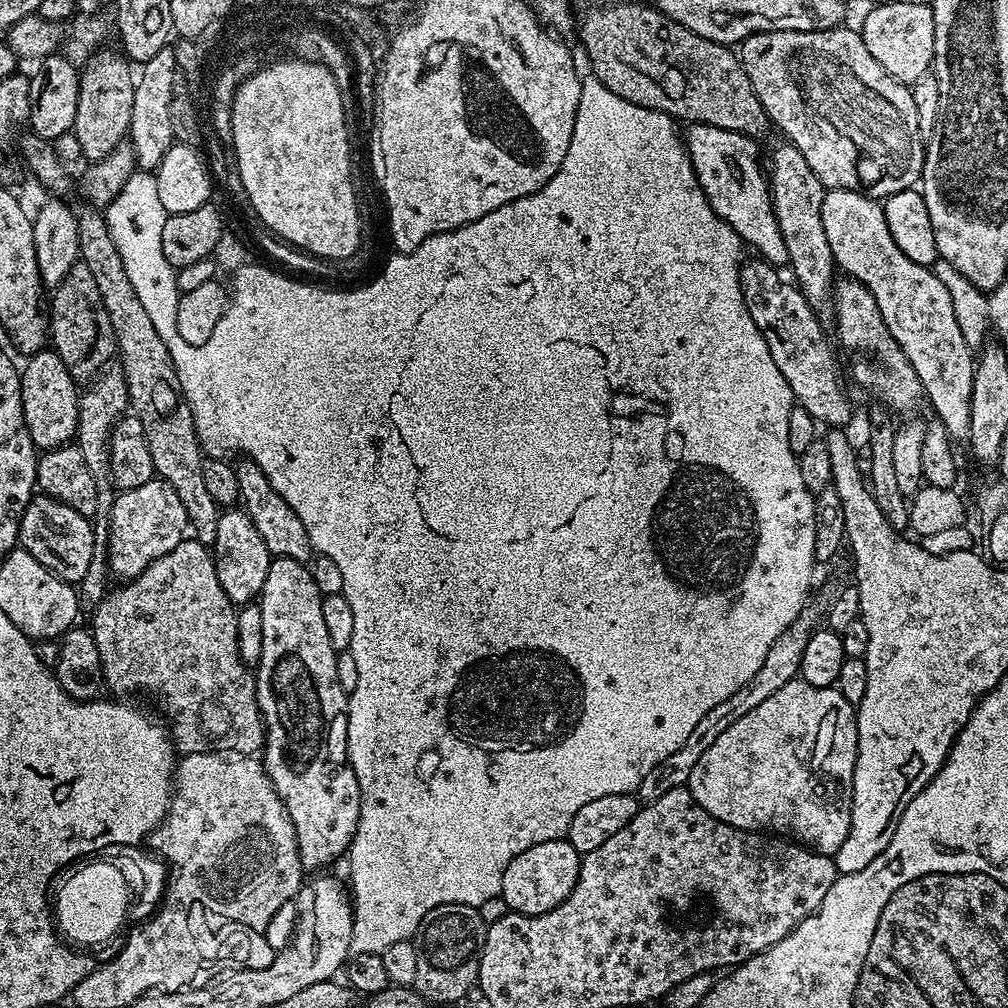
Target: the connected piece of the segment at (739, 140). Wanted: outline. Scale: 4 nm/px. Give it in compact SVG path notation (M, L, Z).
M692 122L687 125L688 133L683 133L682 139L688 150L688 157L692 163L694 174L700 183L700 189L706 194L714 214L725 220L736 233L740 235L741 241L753 248L759 259L766 260L777 266L787 265L788 254L786 242L782 242L782 230L778 230L778 218L772 209L772 190L766 168L760 165L760 152L756 149L757 141L751 136L745 136L743 132L726 130L718 126Z

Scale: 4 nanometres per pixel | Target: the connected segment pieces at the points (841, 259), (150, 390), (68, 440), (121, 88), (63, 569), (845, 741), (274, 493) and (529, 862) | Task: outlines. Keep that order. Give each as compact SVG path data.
M834 188L825 191L822 198L822 230L826 230L826 242L830 242L832 257L836 259L836 267L860 284L865 284L874 294L878 302L878 310L890 330L894 334L894 342L902 346L902 354L910 358L914 370L924 388L927 403L936 411L935 419L948 430L949 437L967 437L970 426L970 394L972 393L972 370L974 352L968 347L966 338L962 338L962 330L958 327L958 318L954 318L954 302L950 302L950 293L946 290L943 279L932 273L931 267L910 262L902 250L898 250L898 242L890 234L890 226L886 226L886 214L883 203L859 190L851 188Z
M84 206L84 209L76 212L76 225L80 260L88 267L90 274L94 274L98 294L102 294L102 306L106 306L106 314L110 314L110 326L116 335L118 360L120 356L118 364L128 387L130 412L142 422L155 475L165 480L174 494L178 494L182 506L186 506L191 535L205 546L215 545L222 508L214 502L214 498L210 498L210 494L206 494L206 481L202 479L206 456L196 437L190 406L180 393L178 374L170 358L170 350L166 342L158 338L154 322L150 322L142 302L138 302L137 292L123 270L122 257L108 232L105 213L99 207Z
M55 350L33 352L27 360L28 365L23 365L20 374L20 393L22 414L32 443L40 450L73 443L80 413L77 381L72 379L70 370L66 370L62 358L58 358Z
M119 51L116 52L94 53L80 72L78 114L71 135L76 136L76 144L88 162L107 158L114 149L121 147L128 134L136 89L134 68Z
M40 494L29 502L22 514L18 544L60 580L79 582L86 574L94 554L92 520L78 514L78 510L70 510L70 506L62 502Z
M797 678L786 682L782 690L770 694L766 702L754 706L750 714L738 718L730 730L724 731L714 746L698 758L698 766L690 770L686 787L702 810L730 826L751 832L779 834L814 852L835 857L838 846L842 846L842 842L846 842L846 834L850 834L852 783L857 754L856 705L846 702L835 686L819 688Z
M241 459L235 465L236 477L238 478L238 490L242 501L243 511L248 513L250 522L258 530L258 535L262 537L262 542L266 542L266 550L273 556L289 556L301 562L308 562L313 559L314 553L310 537L306 535L306 526L302 526L302 521L294 510L290 510L290 505L274 486L270 486L270 478L258 470L258 466L252 460Z
M566 838L551 840L550 842L538 842L510 866L502 874L502 886L500 894L506 902L509 912L521 912L523 916L537 916L554 910L574 890L574 882L578 882L580 862L582 856L574 850L574 846Z

